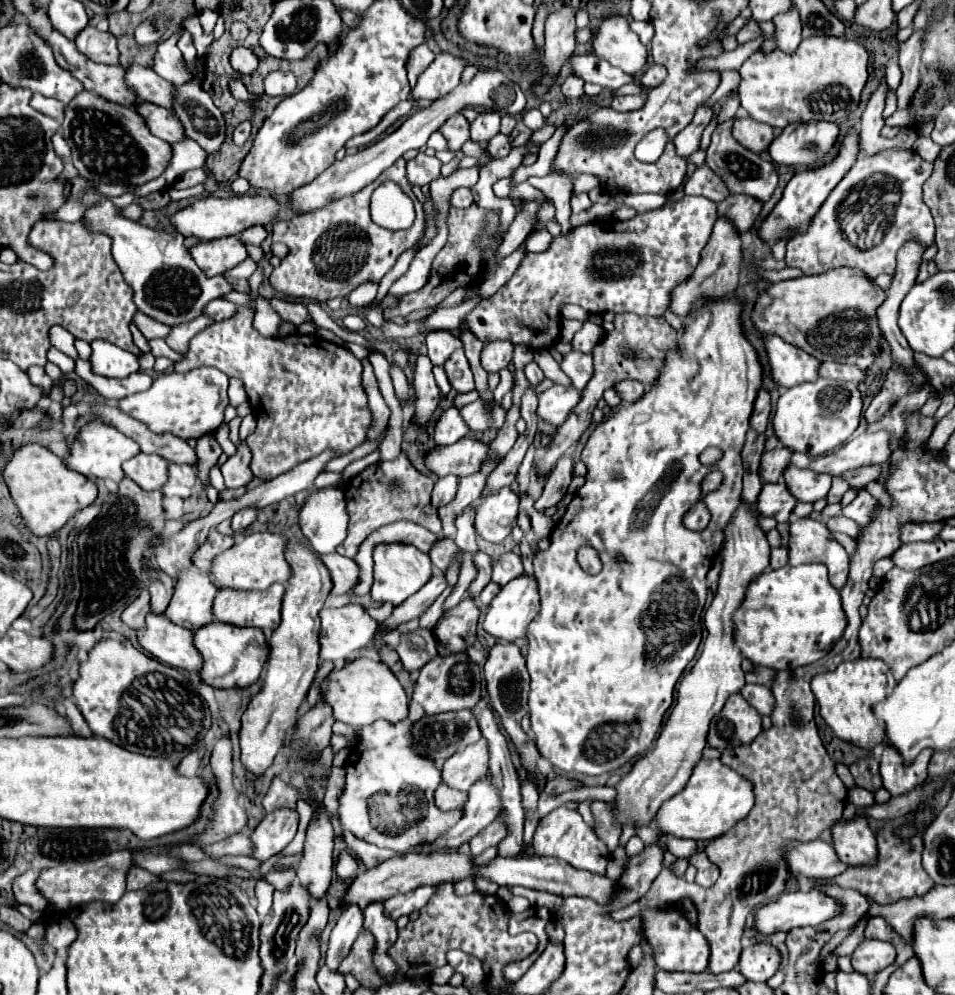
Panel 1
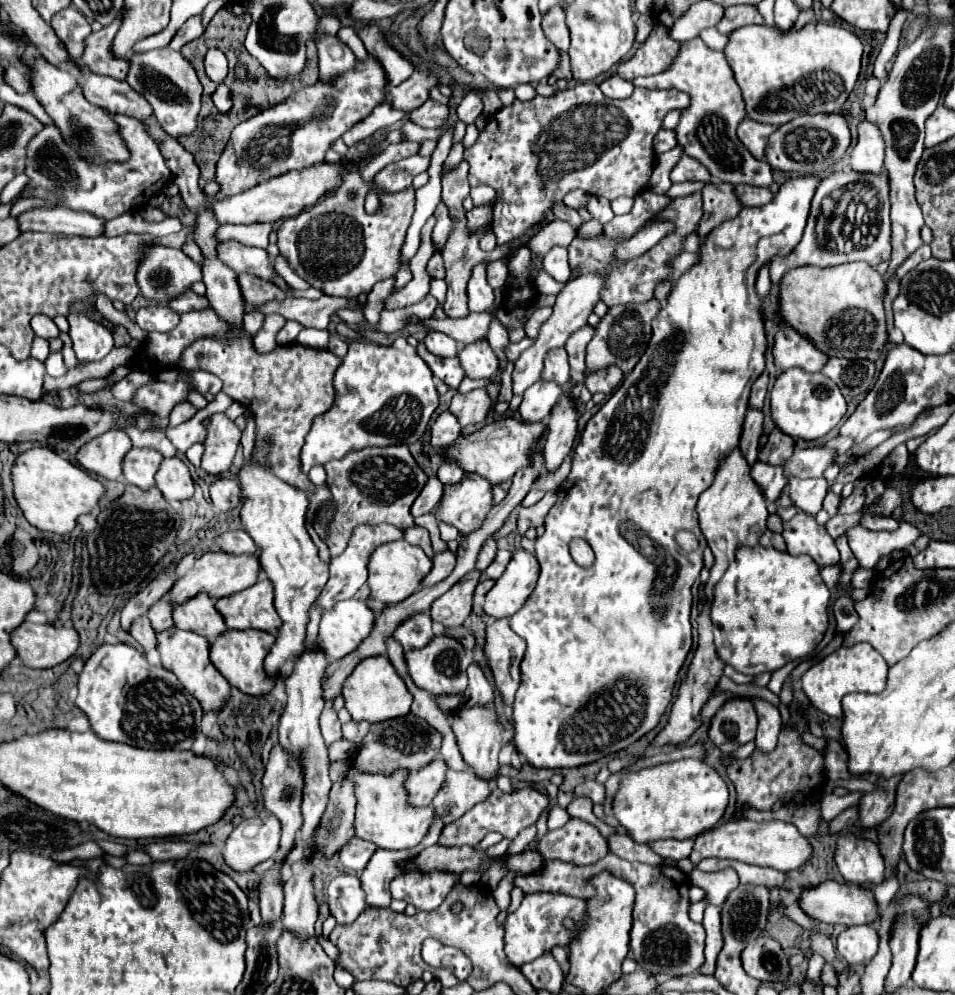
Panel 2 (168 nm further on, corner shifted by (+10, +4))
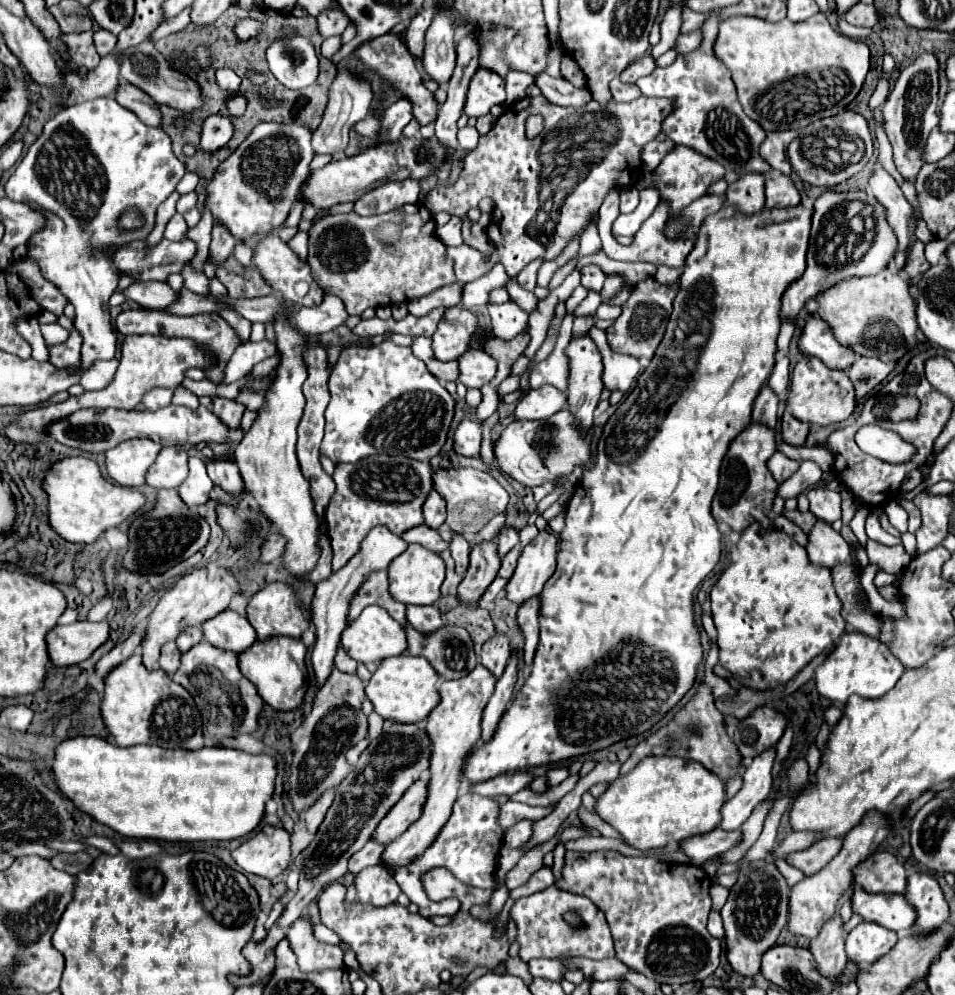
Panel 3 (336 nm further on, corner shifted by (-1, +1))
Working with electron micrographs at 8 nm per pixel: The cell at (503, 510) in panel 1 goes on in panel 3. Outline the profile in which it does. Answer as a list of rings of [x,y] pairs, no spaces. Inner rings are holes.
[[[453,469],[437,471],[433,475],[435,489],[447,499],[447,525],[459,535],[475,535],[495,515],[503,513],[509,503],[509,493],[499,485],[493,475],[481,469]]]

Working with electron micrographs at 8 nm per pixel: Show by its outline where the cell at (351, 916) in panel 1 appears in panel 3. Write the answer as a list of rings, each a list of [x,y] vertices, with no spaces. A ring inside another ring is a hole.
[[[375,865],[363,869],[359,875],[353,879],[355,889],[357,889],[357,899],[365,905],[373,907],[385,907],[397,901],[401,889],[393,881],[393,877],[385,871],[385,867]]]

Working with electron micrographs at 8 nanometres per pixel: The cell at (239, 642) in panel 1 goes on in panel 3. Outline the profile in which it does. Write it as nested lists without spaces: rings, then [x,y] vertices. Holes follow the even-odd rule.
[[[277,637],[277,639],[265,639],[265,641],[257,639],[257,643],[249,647],[249,651],[243,651],[239,655],[239,667],[241,667],[241,673],[251,683],[255,683],[261,699],[267,705],[279,711],[291,711],[301,705],[303,695],[307,691],[305,655],[307,655],[307,647],[299,639],[289,639],[289,637]]]

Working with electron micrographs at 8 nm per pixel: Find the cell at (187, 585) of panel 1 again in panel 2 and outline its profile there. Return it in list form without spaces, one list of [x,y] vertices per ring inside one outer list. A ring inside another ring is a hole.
[[[196,596],[186,604],[178,604],[174,608],[174,622],[180,630],[190,630],[200,636],[206,636],[210,642],[222,636],[228,628],[224,624],[222,614],[214,606],[216,602],[210,596]]]

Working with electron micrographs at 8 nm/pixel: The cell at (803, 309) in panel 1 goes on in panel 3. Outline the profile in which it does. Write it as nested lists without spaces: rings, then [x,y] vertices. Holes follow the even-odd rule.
[[[889,269],[871,277],[849,277],[815,297],[817,317],[829,323],[833,337],[863,357],[877,357],[887,363],[899,361],[917,345],[915,301],[909,295],[909,283]]]

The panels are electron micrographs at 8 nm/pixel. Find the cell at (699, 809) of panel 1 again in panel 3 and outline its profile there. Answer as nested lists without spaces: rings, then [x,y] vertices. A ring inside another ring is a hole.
[[[647,757],[629,775],[615,779],[607,791],[597,799],[597,813],[601,819],[611,823],[625,839],[629,847],[649,851],[661,849],[681,839],[701,835],[699,831],[713,831],[721,823],[721,807],[725,805],[725,781],[713,771],[705,769],[697,761],[679,757]]]

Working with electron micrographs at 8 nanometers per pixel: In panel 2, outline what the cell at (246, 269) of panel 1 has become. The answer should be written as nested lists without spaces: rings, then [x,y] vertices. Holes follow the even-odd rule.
[[[193,232],[189,233],[187,236],[187,241],[182,248],[183,252],[190,256],[194,262],[198,265],[202,266],[204,262],[204,257],[202,256],[200,248],[194,241],[194,234]]]

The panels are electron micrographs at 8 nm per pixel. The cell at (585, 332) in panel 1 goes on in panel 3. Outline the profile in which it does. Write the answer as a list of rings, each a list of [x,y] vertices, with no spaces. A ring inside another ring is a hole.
[[[593,327],[589,331],[589,337],[593,339],[593,343],[597,343],[597,349],[603,357],[603,385],[609,391],[621,391],[627,393],[631,389],[631,383],[635,381],[635,377],[639,375],[639,361],[635,357],[629,355],[617,355],[609,349],[607,341],[605,341],[605,331]]]

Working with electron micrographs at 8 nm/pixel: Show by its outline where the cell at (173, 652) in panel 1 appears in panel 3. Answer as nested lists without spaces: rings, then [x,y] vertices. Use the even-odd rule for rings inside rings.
[[[207,641],[197,643],[197,647],[185,651],[181,655],[179,669],[171,675],[171,679],[183,685],[195,699],[199,707],[205,729],[215,735],[237,735],[237,733],[253,733],[257,729],[257,717],[261,713],[263,699],[259,697],[255,685],[245,679],[237,667],[237,653],[221,651]]]

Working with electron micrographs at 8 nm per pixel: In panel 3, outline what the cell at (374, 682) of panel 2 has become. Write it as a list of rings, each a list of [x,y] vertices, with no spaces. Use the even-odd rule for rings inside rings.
[[[399,655],[381,661],[369,685],[365,687],[365,695],[373,703],[375,713],[381,715],[383,719],[395,719],[399,723],[419,723],[439,703],[437,685],[435,685],[437,681],[439,675],[433,671],[433,667],[425,657]]]

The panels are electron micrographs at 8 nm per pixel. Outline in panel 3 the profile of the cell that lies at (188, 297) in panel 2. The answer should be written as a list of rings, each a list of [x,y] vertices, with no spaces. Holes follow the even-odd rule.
[[[147,281],[147,283],[131,283],[123,295],[147,309],[165,309],[177,303],[177,291],[173,291],[167,283]]]

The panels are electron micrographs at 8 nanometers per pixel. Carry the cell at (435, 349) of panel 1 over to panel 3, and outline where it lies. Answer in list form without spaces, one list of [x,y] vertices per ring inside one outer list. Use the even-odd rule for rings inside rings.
[[[451,307],[445,311],[433,339],[433,351],[439,361],[459,359],[471,345],[473,335],[477,333],[477,317],[461,307]]]

